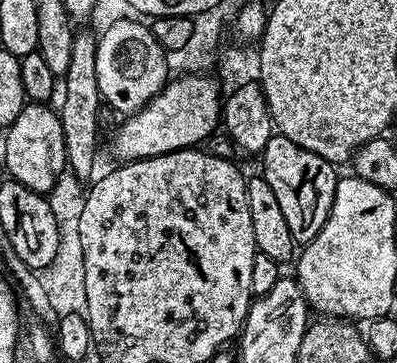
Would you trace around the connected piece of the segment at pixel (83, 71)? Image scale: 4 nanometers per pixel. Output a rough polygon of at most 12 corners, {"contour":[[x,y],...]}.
{"contour":[[74,33],[59,113],[68,169],[92,179],[96,113],[94,35]]}

